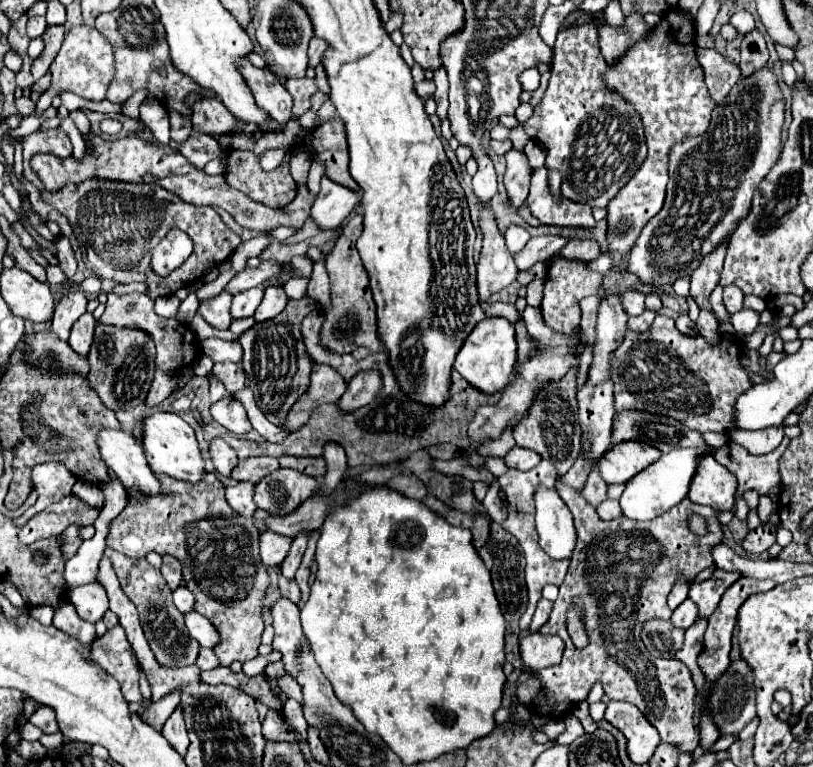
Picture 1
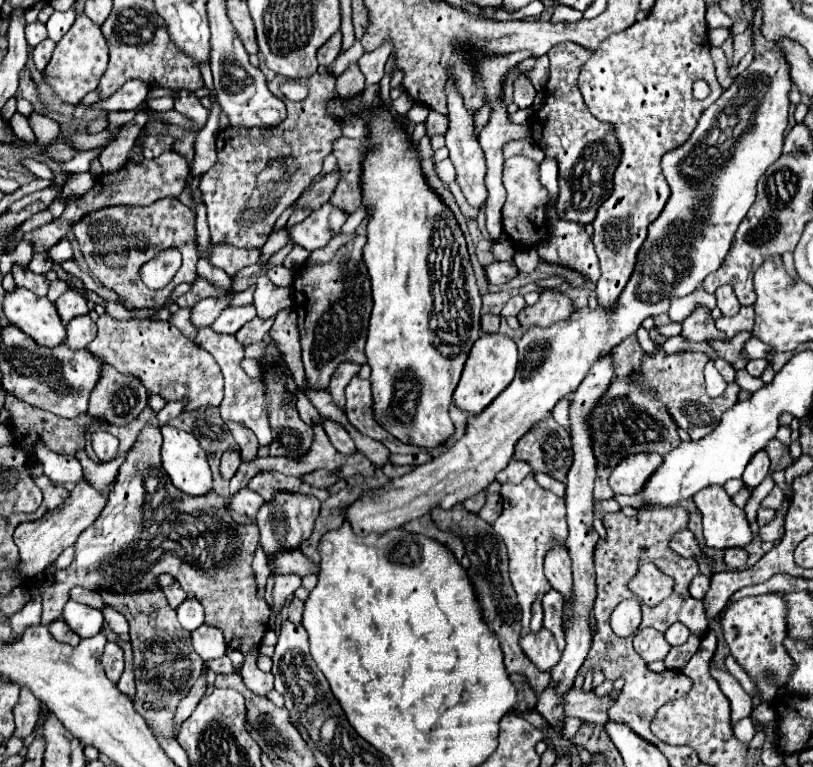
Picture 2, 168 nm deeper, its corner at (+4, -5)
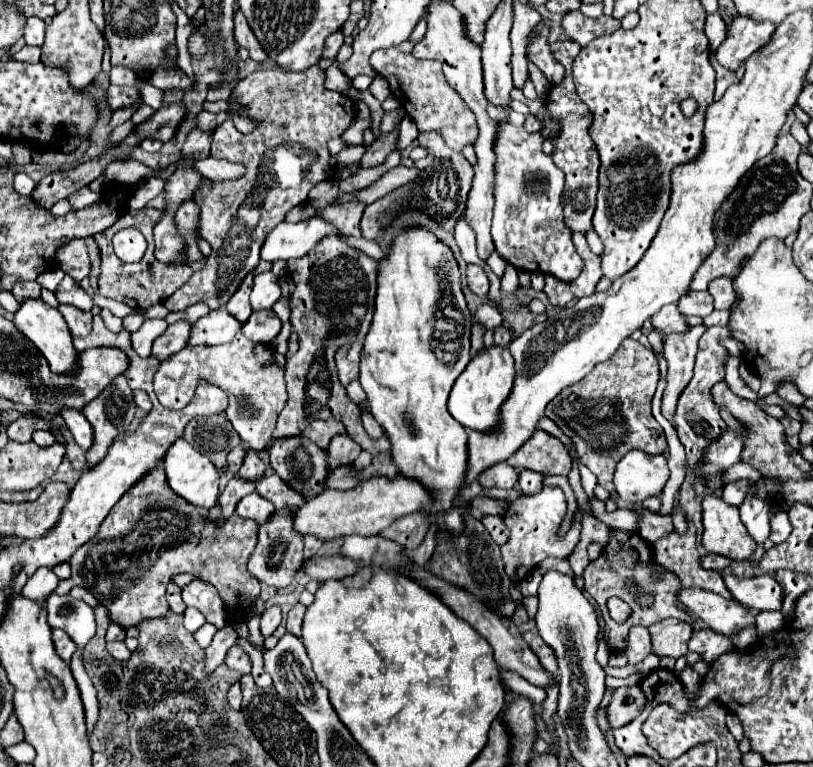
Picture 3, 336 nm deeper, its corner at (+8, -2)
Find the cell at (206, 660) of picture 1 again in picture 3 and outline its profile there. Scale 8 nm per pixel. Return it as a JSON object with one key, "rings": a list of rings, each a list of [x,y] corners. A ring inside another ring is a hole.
{"rings":[[[234,645],[234,647],[228,651],[224,663],[226,663],[230,669],[242,673],[242,675],[250,673],[250,659],[248,659],[248,655],[246,655],[238,645]]]}

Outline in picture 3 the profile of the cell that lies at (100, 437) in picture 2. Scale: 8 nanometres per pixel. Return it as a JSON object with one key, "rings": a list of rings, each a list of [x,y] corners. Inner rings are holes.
{"rings":[[[64,409],[62,417],[66,421],[66,427],[72,431],[76,443],[82,449],[90,449],[94,433],[92,433],[92,425],[88,425],[88,419],[80,411],[74,411],[74,409]]]}

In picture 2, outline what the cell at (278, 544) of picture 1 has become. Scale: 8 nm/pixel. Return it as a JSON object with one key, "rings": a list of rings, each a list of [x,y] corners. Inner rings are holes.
{"rings":[[[300,550],[284,552],[284,556],[276,556],[276,574],[308,576],[308,574],[318,574],[318,572],[320,572],[320,566],[316,566]]]}

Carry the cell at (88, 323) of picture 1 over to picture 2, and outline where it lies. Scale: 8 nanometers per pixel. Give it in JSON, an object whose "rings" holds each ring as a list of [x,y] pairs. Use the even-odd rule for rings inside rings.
{"rings":[[[76,316],[74,320],[68,322],[66,330],[68,330],[66,344],[76,350],[86,348],[88,342],[92,342],[96,336],[96,324],[92,322],[90,316]]]}

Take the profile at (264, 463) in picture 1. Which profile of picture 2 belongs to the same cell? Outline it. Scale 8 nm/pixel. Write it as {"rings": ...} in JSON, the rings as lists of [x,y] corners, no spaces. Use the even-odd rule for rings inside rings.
{"rings":[[[260,472],[260,476],[254,476],[254,480],[250,480],[248,488],[254,490],[254,492],[258,492],[266,502],[270,502],[276,492],[310,494],[310,496],[316,496],[320,502],[324,502],[330,496],[328,490],[312,488],[310,484],[306,484],[302,480],[296,480],[292,476],[284,476],[280,472]]]}

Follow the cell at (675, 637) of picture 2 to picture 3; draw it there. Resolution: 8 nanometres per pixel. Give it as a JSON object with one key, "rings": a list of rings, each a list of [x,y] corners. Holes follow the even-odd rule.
{"rings":[[[666,619],[660,623],[654,623],[648,627],[652,635],[652,649],[658,657],[678,657],[685,656],[688,664],[692,665],[702,660],[697,653],[688,651],[688,639],[692,635],[692,629],[678,619]]]}

